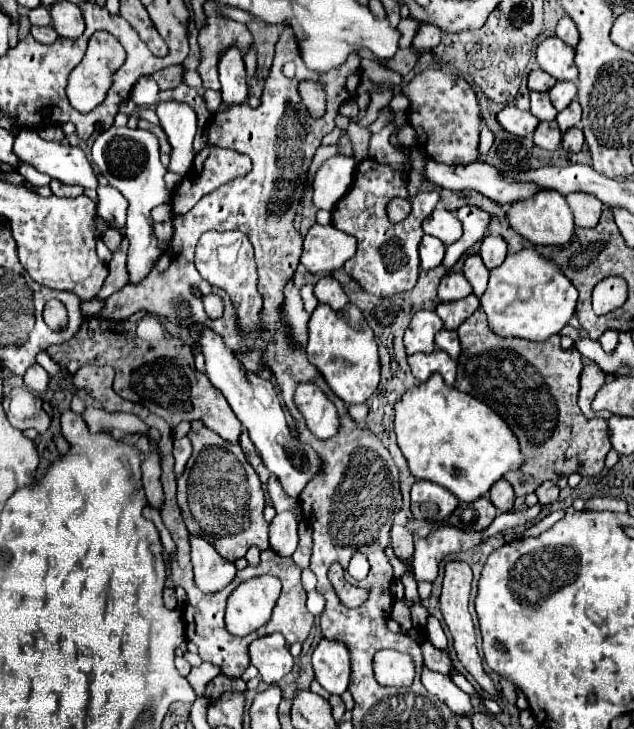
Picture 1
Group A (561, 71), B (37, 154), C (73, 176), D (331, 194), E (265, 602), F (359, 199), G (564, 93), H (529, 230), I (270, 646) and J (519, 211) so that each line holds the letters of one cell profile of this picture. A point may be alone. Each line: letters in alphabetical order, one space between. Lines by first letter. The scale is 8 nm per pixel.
A
B C
D
E
F
G
H J
I

